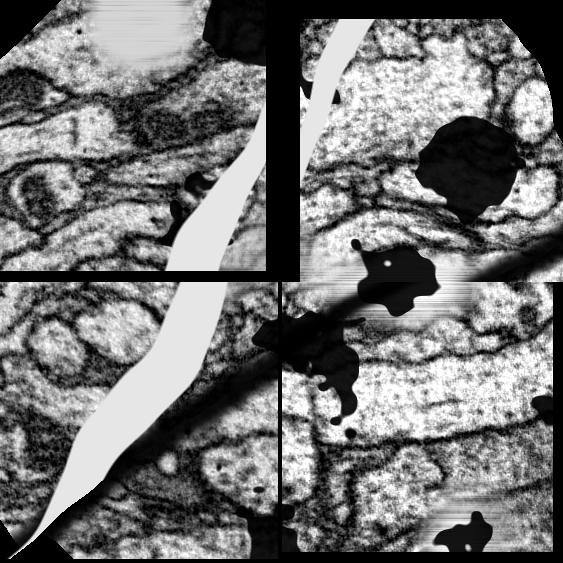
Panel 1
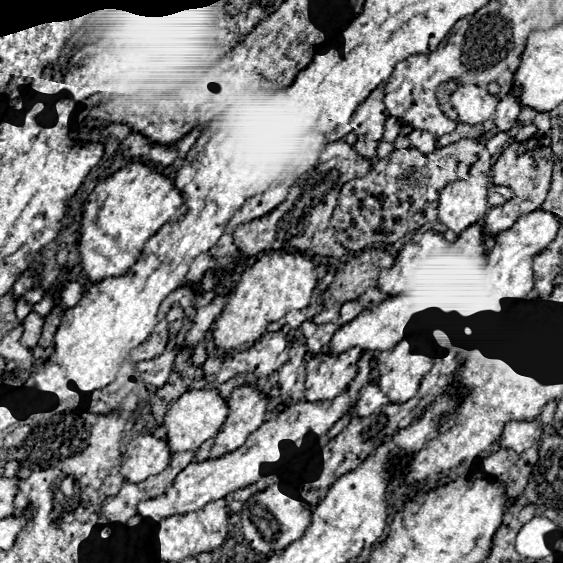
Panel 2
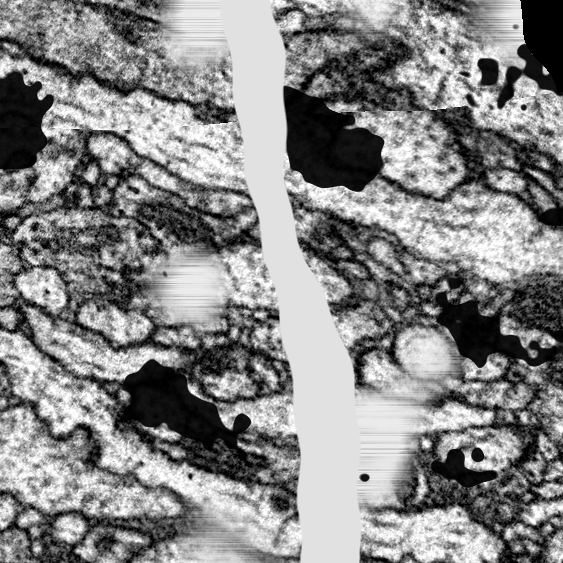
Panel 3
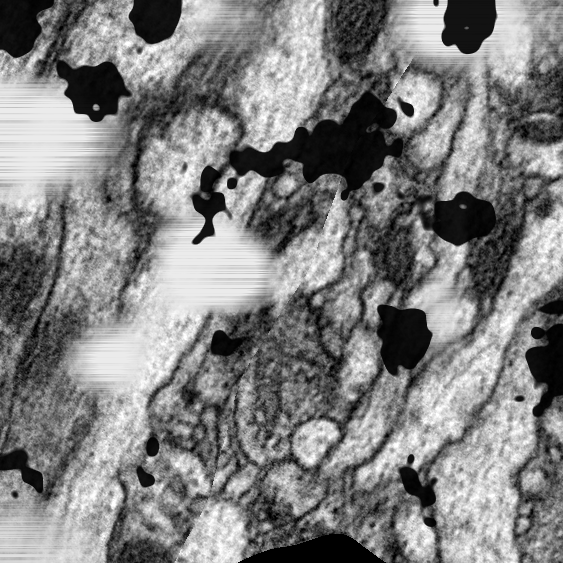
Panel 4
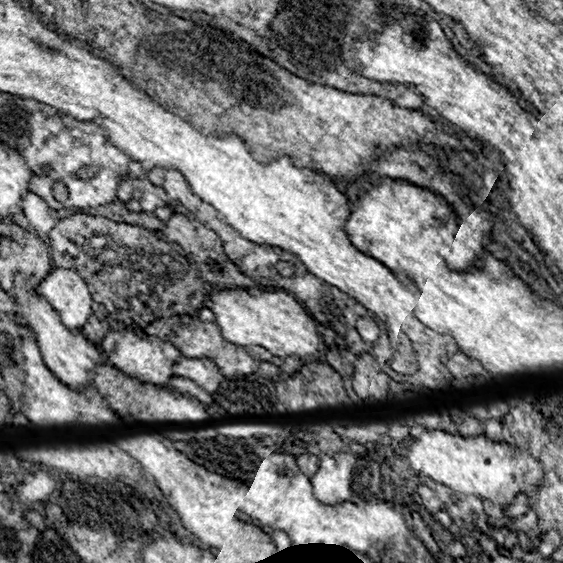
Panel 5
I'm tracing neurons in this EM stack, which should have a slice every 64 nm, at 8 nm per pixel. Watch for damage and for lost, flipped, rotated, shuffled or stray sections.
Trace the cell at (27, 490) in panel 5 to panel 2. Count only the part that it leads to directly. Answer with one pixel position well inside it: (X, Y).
(520, 437)

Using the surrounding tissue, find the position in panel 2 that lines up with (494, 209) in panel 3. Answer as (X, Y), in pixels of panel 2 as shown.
(78, 321)

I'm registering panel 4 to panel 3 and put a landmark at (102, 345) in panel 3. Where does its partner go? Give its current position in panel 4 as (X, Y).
(374, 386)

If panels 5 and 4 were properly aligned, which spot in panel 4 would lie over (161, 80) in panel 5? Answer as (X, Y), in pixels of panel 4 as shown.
(72, 421)

